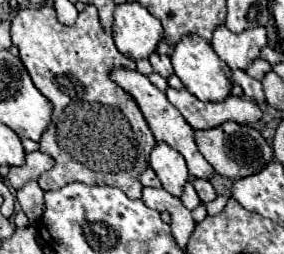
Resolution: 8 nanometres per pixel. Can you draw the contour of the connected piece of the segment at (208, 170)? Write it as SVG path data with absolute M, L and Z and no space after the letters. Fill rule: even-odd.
M115 69L111 73L111 79L115 79L115 83L121 85L137 101L139 109L143 111L145 121L149 123L149 129L155 135L155 139L159 143L167 143L171 149L175 149L175 151L179 151L183 155L183 159L187 161L187 169L189 169L191 179L211 179L215 175L215 169L205 161L205 157L199 153L199 149L195 145L195 139L193 139L195 131L185 121L185 117L167 101L167 97L165 97L163 91L159 91L145 75L137 73L137 71L129 71L129 69Z

